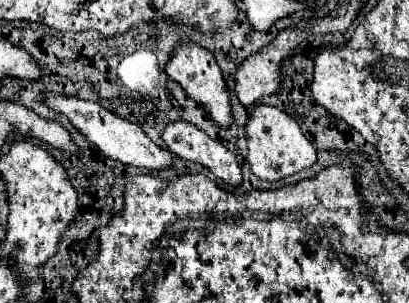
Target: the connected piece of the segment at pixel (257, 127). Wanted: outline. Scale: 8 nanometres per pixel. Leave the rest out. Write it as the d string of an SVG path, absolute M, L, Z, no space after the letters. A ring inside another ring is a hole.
M266 104L256 106L254 114L246 124L246 136L248 136L248 162L252 172L260 180L276 182L300 170L306 170L316 162L314 144L302 134L300 126L292 116L288 116L286 112L274 106L266 106Z

